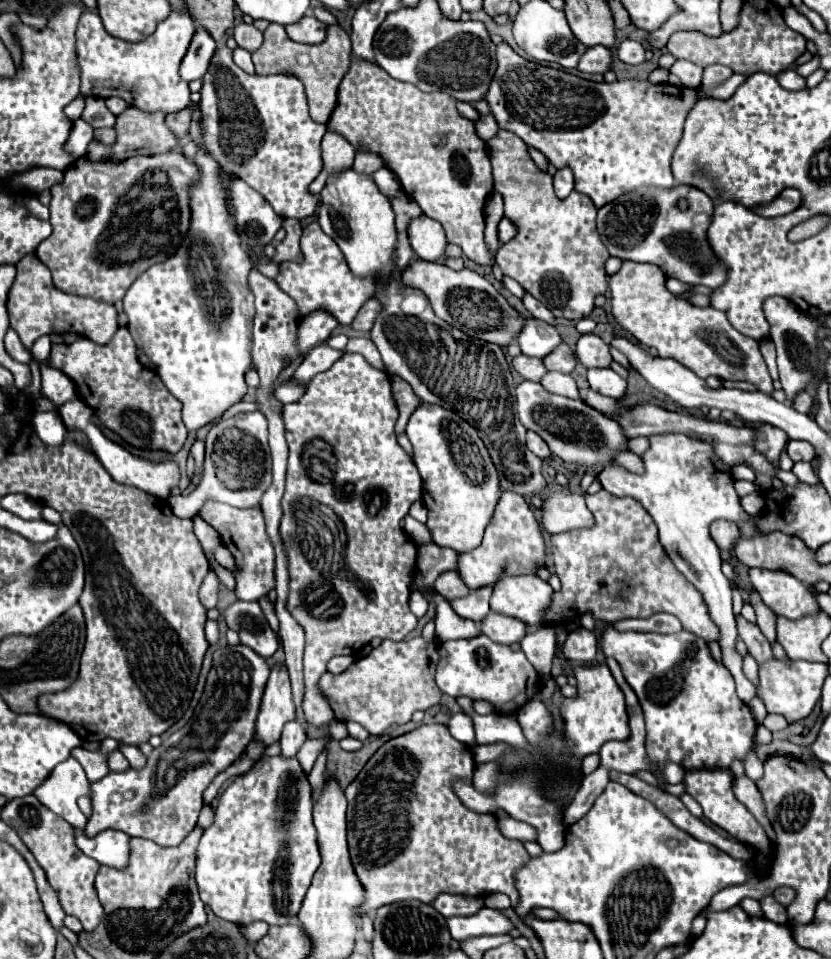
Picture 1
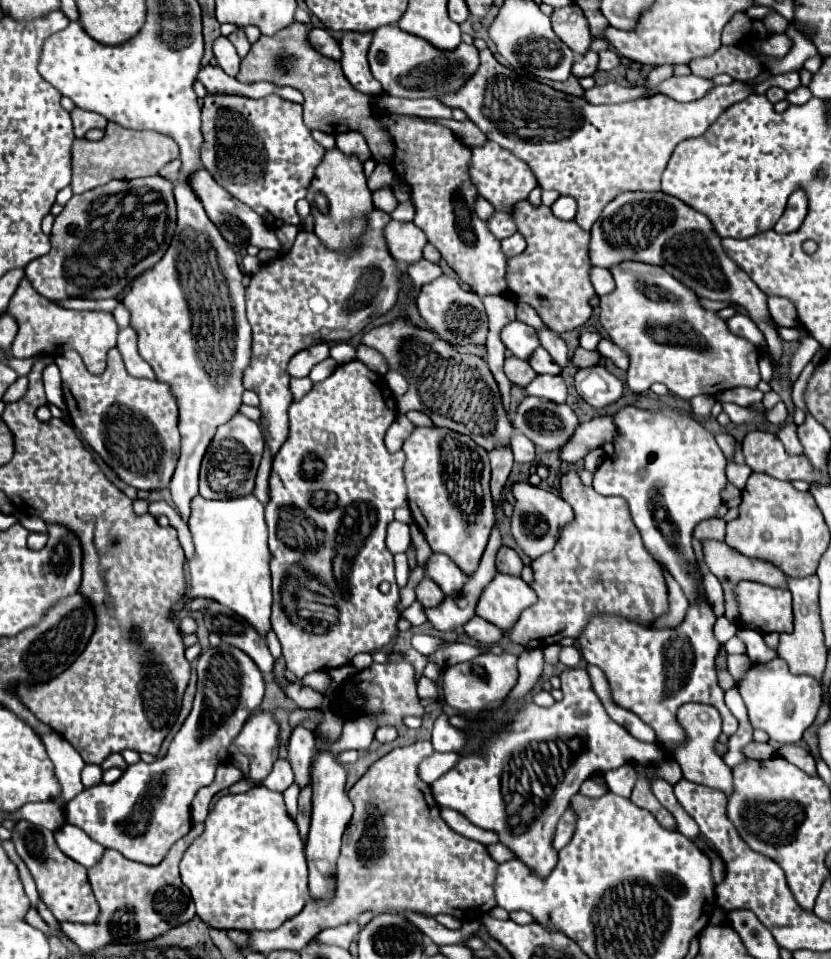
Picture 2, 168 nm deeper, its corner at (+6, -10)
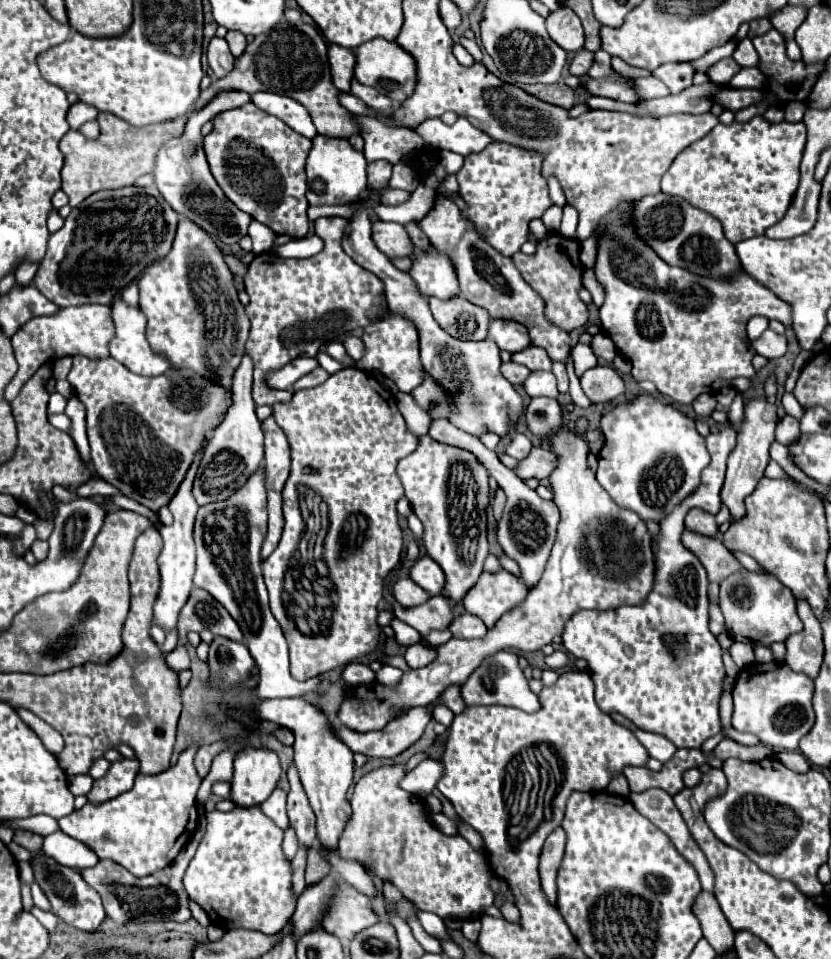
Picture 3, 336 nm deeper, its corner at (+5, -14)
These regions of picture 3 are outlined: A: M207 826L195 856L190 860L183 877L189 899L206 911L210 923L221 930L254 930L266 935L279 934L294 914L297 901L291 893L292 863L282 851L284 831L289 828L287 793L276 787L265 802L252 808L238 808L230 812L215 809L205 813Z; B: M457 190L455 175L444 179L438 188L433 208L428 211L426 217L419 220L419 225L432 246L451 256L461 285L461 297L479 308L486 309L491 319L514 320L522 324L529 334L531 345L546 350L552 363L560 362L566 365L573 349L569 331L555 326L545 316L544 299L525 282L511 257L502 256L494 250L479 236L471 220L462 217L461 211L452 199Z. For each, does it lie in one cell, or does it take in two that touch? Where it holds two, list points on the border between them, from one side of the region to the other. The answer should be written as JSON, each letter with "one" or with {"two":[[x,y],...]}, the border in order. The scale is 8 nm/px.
{"A":{"two":[[260,805],[260,809],[283,831]]},"B":"one"}

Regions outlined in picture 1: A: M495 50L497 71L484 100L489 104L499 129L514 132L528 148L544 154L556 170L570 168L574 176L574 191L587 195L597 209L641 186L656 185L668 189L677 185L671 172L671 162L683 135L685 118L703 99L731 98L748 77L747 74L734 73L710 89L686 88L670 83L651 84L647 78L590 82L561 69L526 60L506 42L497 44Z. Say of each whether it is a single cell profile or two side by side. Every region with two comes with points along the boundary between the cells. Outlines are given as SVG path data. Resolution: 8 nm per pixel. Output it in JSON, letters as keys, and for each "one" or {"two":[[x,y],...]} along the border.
{"A":"one"}

